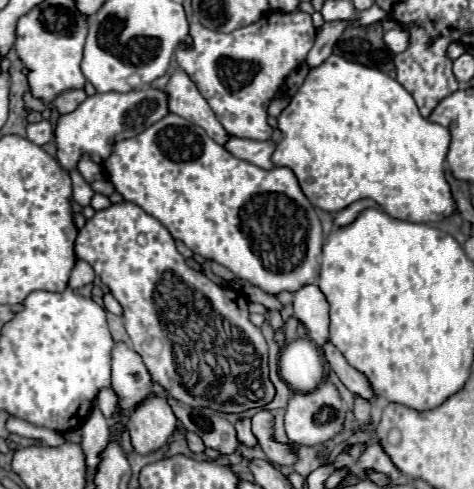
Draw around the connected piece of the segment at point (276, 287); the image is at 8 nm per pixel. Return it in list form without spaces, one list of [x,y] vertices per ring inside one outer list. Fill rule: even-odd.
[[[167,113],[137,137],[117,143],[113,155],[103,165],[115,191],[119,191],[125,201],[139,205],[143,211],[159,219],[173,239],[183,241],[193,253],[221,263],[233,271],[235,277],[247,279],[271,295],[281,291],[295,293],[317,281],[323,247],[321,221],[289,167],[261,169],[237,159],[225,151],[223,145],[215,143],[203,127],[173,113]]]

